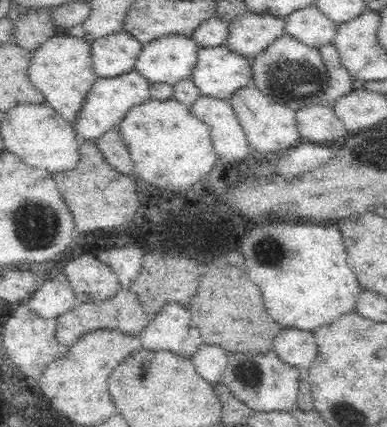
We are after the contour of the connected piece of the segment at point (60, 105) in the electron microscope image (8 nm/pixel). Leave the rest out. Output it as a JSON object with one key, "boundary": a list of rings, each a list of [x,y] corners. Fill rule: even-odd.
{"boundary":[[[62,32],[50,37],[33,52],[29,74],[33,85],[43,93],[49,105],[59,109],[59,113],[63,113],[63,117],[77,121],[86,104],[86,97],[98,80],[92,58],[92,43],[83,37],[70,36]]]}

